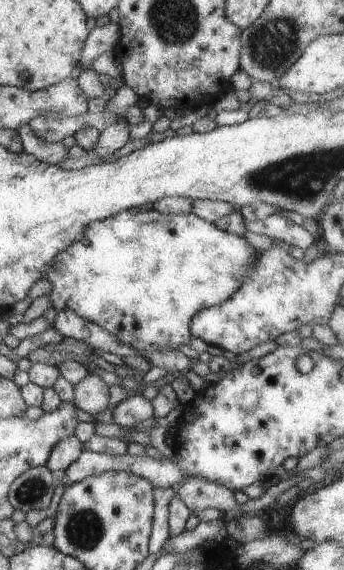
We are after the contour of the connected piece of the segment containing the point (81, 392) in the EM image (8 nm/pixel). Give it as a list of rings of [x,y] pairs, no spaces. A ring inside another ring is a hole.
[[[87,374],[73,385],[72,404],[91,416],[103,411],[108,401],[108,384],[95,375]]]

